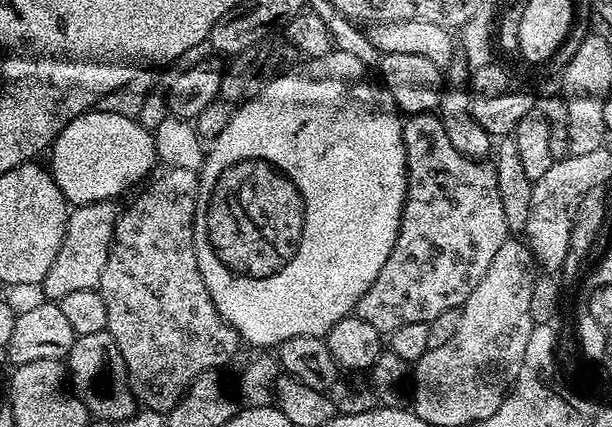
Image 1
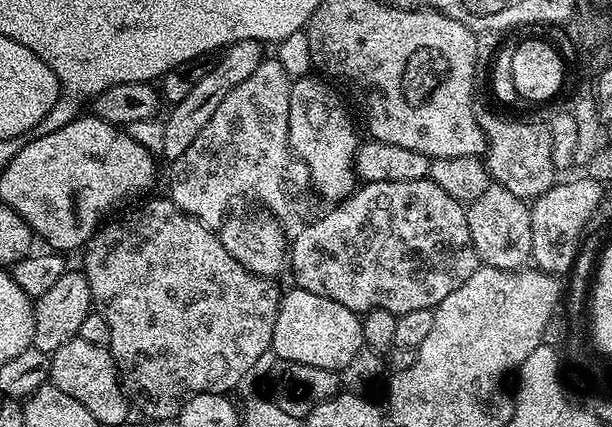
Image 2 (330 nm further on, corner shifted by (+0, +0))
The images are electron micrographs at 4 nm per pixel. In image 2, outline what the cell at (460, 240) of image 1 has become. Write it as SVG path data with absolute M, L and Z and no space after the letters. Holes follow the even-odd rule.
M430 178L414 182L361 183L351 195L329 208L332 209L321 220L306 225L296 237L291 237L290 272L292 268L299 287L328 296L357 314L371 308L390 310L395 316L405 316L410 310L435 310L442 298L450 298L450 294L481 267L470 238L465 205L446 194L446 190ZM344 268L352 275L353 292L344 292Z

